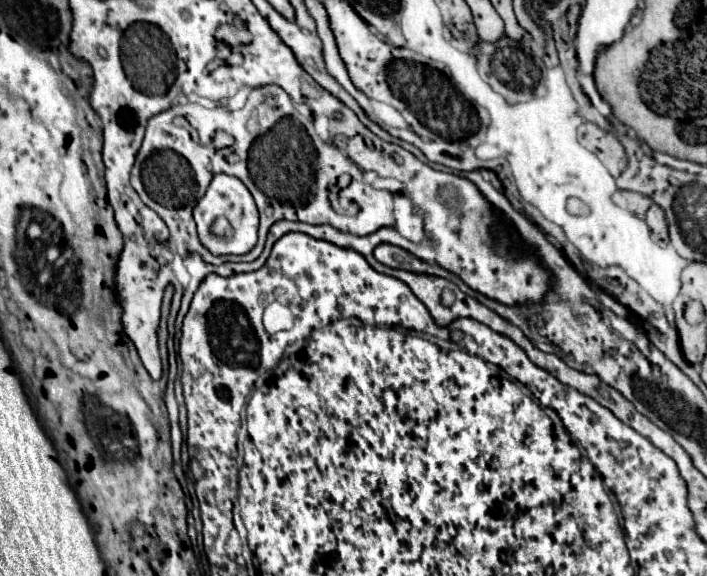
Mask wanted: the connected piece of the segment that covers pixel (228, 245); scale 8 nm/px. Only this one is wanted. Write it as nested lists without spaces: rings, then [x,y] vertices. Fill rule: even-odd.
[[[216,175],[206,191],[206,195],[198,201],[198,205],[194,207],[194,221],[196,221],[196,229],[198,229],[198,239],[200,243],[212,253],[212,255],[244,255],[248,253],[254,245],[256,245],[256,233],[258,233],[258,209],[256,203],[250,195],[250,191],[246,189],[246,185],[230,175]],[[216,217],[226,217],[232,227],[234,227],[234,235],[232,239],[222,239],[222,237],[208,237],[210,235],[210,227],[214,223]]]

